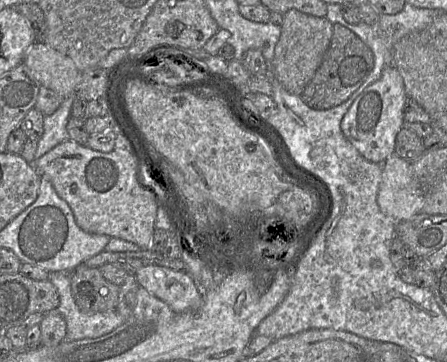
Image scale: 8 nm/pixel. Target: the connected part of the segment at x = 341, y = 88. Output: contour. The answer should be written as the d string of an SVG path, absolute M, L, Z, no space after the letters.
M333 24L333 34L321 65L301 94L311 108L325 110L344 103L367 79L374 66L374 54L362 39L347 27Z

